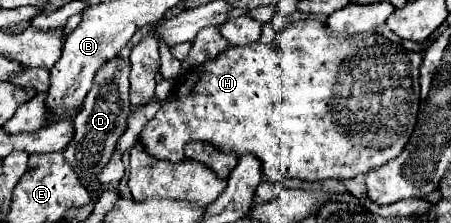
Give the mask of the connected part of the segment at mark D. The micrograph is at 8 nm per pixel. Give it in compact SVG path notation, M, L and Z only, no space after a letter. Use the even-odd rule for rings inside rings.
M113 58L95 74L93 88L89 90L81 110L73 118L73 138L65 148L69 152L71 168L75 170L75 174L79 176L79 182L89 190L89 194L95 202L99 202L99 198L101 198L99 188L103 186L97 180L97 176L103 172L111 154L115 152L119 136L127 130L127 116L129 116L129 110L131 110L129 70L131 70L131 66L127 62L121 62L119 58Z

